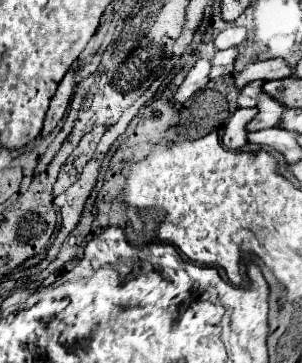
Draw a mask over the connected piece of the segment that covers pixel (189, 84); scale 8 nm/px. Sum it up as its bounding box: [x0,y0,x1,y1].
[174,58,212,102]

